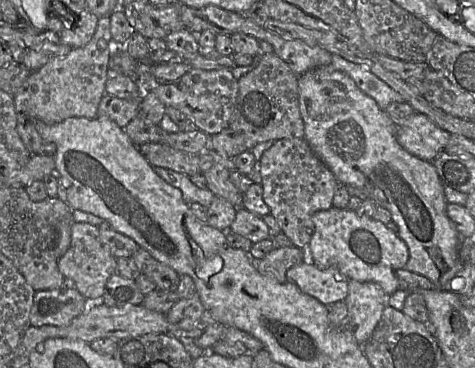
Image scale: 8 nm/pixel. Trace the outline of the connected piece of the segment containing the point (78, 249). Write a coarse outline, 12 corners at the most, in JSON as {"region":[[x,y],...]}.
{"region":[[73,222],[58,259],[64,278],[99,301],[116,258],[97,226]]}

